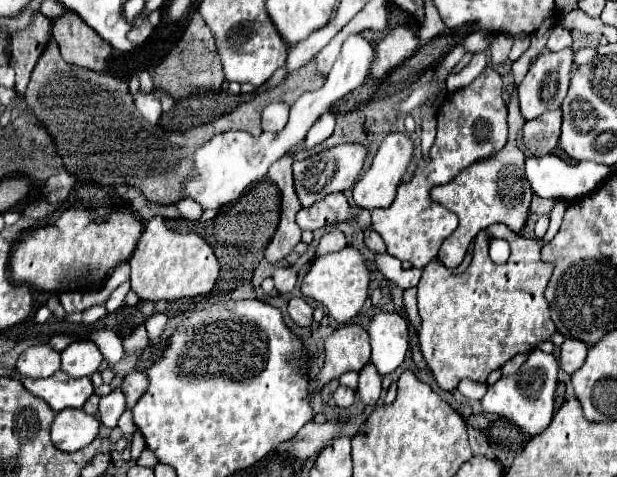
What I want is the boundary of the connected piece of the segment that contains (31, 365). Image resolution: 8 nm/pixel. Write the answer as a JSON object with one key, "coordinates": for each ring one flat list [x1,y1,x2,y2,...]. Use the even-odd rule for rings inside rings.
{"coordinates":[[36,345,26,349,16,363,16,371,20,377,32,377,32,379,40,379,40,377,50,377,60,369,60,361,58,361,58,351,50,349,48,345]]}

